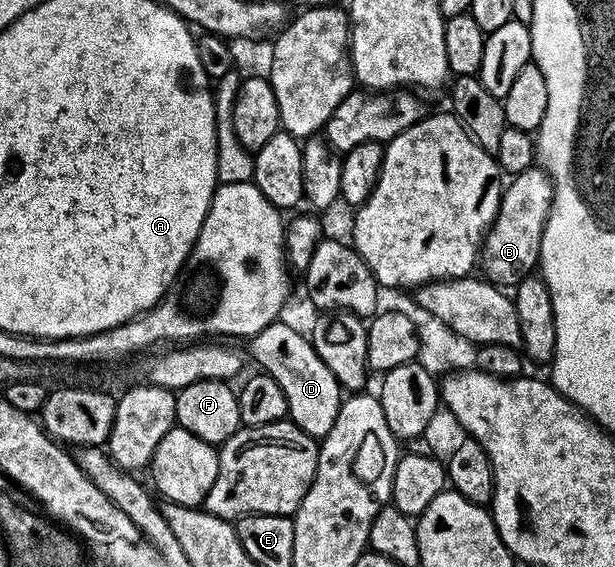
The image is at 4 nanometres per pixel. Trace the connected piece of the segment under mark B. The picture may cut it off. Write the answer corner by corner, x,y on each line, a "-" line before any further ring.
542,168
526,169
514,174
506,182
503,198
499,201
499,213
487,230
487,236
484,237
481,246
482,276
492,285
500,287
519,285
538,266
541,239
551,210
552,199
551,179

